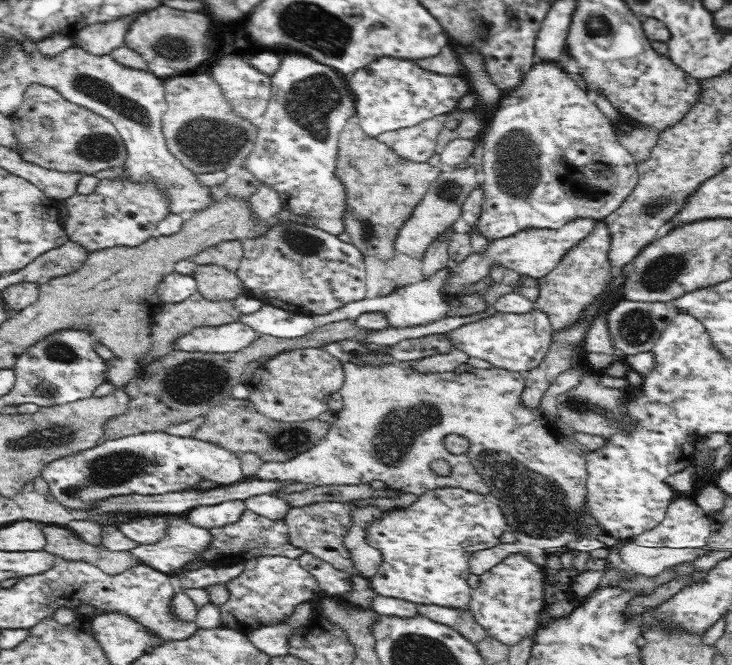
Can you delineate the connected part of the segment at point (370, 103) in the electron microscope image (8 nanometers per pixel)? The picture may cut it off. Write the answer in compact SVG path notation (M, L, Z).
M380 58L368 67L346 76L349 89L356 101L360 127L370 138L382 133L417 126L420 122L456 110L458 101L470 93L461 76L444 76L424 70L407 59Z

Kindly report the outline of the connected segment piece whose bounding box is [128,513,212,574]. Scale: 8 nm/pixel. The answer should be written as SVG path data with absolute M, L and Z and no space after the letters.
M164 514L162 516L166 519L164 521L164 524L166 524L164 537L153 544L140 544L128 552L138 558L141 564L154 568L154 570L158 570L162 574L177 573L178 570L184 568L184 564L188 564L192 558L196 558L200 552L204 552L206 546L210 544L210 540L212 540L208 530L192 525L192 522L188 521L185 514Z

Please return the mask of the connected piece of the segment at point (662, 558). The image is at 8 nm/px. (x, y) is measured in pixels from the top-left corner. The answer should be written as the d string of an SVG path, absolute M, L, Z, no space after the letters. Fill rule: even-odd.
M623 540L622 544L626 544L621 549L622 566L646 578L654 578L654 576L660 575L663 570L669 567L676 567L683 563L692 564L695 559L704 557L710 554L710 552L716 552L711 551L709 548L640 547L633 542L623 542Z

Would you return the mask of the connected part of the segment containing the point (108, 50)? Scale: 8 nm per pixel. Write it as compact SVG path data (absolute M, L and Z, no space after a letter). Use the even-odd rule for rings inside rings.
M142 9L138 13L132 13L114 21L97 22L85 26L83 29L74 32L74 44L95 56L111 54L116 48L124 45L124 36L128 32L128 28L132 26L132 22L146 12L149 12L149 10Z

